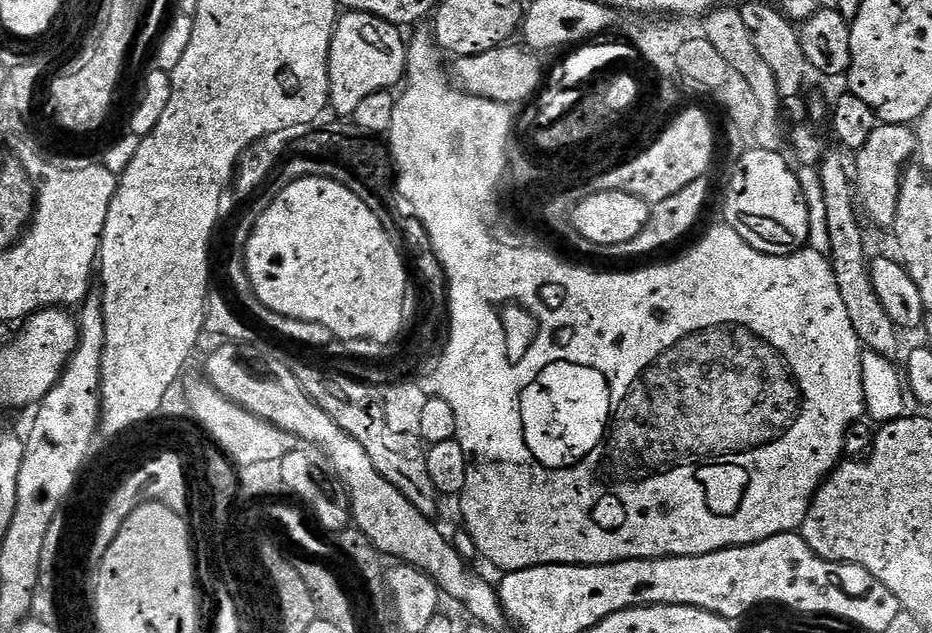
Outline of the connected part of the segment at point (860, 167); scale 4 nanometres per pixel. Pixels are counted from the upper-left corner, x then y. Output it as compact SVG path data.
M877 123L874 134L855 153L856 172L854 168L854 184L858 189L859 199L864 199L864 208L868 216L880 228L895 229L896 215L898 214L898 194L900 193L900 182L904 179L904 170L913 163L916 155L916 134L907 124L881 124Z

